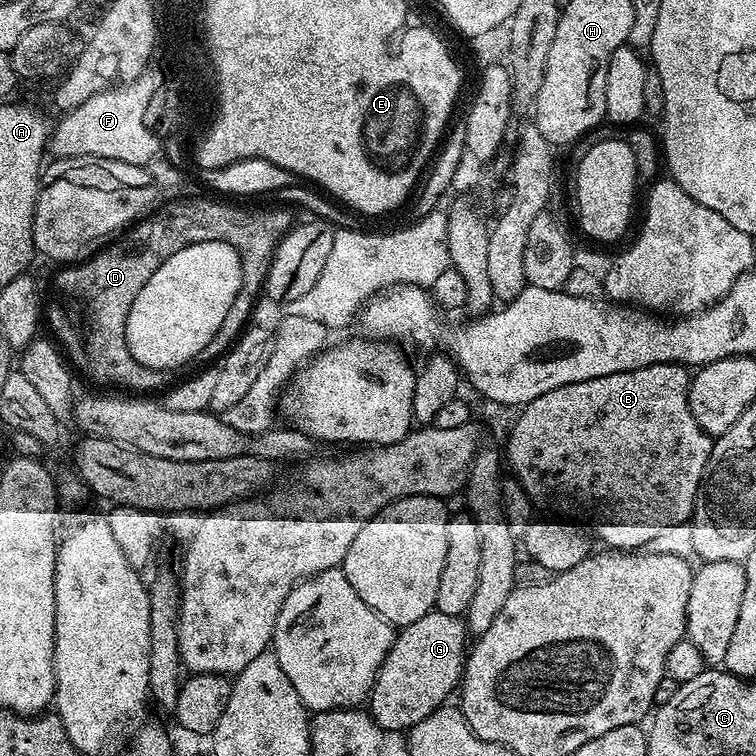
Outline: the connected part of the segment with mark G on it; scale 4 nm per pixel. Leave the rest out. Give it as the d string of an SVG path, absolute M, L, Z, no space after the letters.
M438 611L427 612L418 622L403 625L396 632L396 640L390 646L386 658L376 675L376 681L366 701L372 719L391 732L411 730L422 718L436 711L445 703L448 695L457 691L464 674L466 653L470 648L470 633L465 621L458 616L442 614Z

